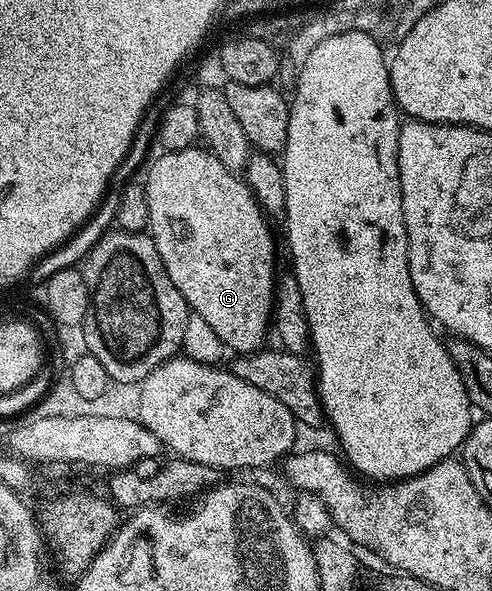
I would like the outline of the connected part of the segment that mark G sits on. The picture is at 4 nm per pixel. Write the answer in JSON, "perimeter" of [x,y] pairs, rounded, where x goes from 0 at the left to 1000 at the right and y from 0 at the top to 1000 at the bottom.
{"perimeter":[[[392,249],[354,255],[352,259],[333,255],[323,261],[327,266],[301,286],[301,306],[297,318],[301,323],[301,349],[305,350],[305,371],[301,372],[299,393],[305,396],[313,418],[321,418],[321,431],[337,452],[337,465],[346,465],[346,479],[370,492],[378,506],[384,525],[396,535],[419,540],[427,547],[435,563],[443,567],[449,585],[474,591],[474,599],[502,601],[518,597],[539,582],[537,569],[549,563],[549,538],[557,530],[557,497],[565,489],[565,460],[561,462],[561,408],[553,403],[555,382],[549,379],[528,345],[520,342],[520,333],[504,318],[502,305],[490,303],[482,294],[467,291],[439,264],[415,249]]]}

